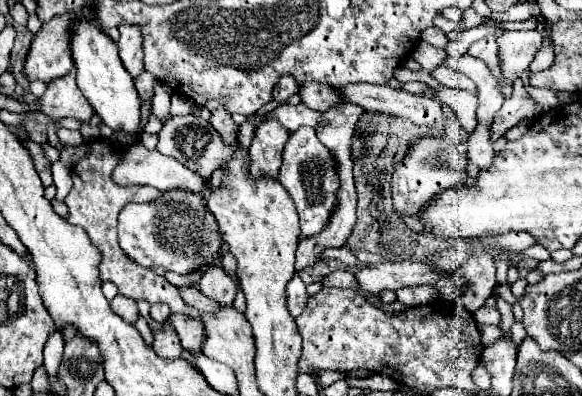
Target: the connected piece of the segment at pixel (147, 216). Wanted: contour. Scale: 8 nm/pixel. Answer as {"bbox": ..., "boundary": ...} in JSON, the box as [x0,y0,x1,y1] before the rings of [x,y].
{"bbox":[118,190,220,274],"boundary":[[[168,190],[152,204],[128,204],[118,218],[120,248],[144,268],[164,268],[186,274],[198,266],[220,264],[220,234],[212,212],[200,194]]]}

